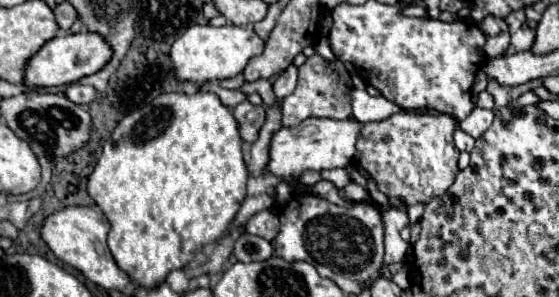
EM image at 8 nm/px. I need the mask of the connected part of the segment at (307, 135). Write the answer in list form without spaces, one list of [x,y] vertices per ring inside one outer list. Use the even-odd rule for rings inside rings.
[[[310,117],[308,121],[302,121],[296,127],[282,127],[278,133],[274,133],[270,143],[270,163],[266,167],[266,173],[278,177],[280,181],[286,181],[296,187],[296,191],[310,191],[308,187],[294,181],[300,177],[300,173],[312,169],[312,171],[324,171],[324,169],[338,169],[346,167],[354,155],[356,155],[356,141],[362,131],[362,123],[358,123],[354,117],[348,119],[330,119],[330,117]]]

